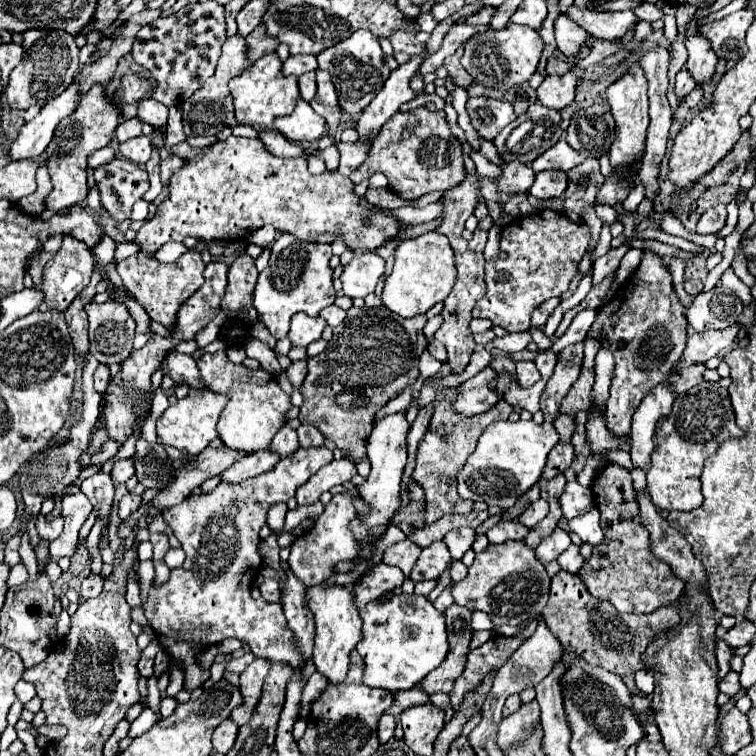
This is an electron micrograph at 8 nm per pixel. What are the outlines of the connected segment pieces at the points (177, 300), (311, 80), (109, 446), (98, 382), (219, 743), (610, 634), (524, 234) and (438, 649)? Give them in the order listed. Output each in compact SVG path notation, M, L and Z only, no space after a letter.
M189 249L187 253L183 253L177 261L173 263L161 263L157 259L151 257L143 257L141 253L135 253L127 259L123 259L121 263L117 263L117 271L121 273L123 285L127 289L131 289L131 293L135 293L137 301L143 303L143 307L147 309L147 313L151 313L151 319L161 323L167 329L175 329L175 321L177 321L177 311L181 309L181 305L197 291L201 289L205 277L205 263L201 259L201 255L193 249Z
M309 71L305 73L303 77L299 77L299 91L301 91L301 97L305 101L311 101L317 93L317 81L315 81L315 71Z
M109 439L109 441L101 447L101 451L93 457L93 461L91 461L91 463L93 463L93 465L103 465L109 457L113 457L113 455L119 451L119 447L121 447L119 443L115 443L113 439Z
M99 365L97 371L95 371L95 375L93 375L93 379L95 379L95 389L99 389L99 393L105 393L107 387L109 387L109 383L111 383L109 367L107 365Z
M229 717L227 721L223 721L215 733L213 733L213 749L219 753L227 753L231 749L231 745L235 743L237 737L237 723Z
M559 571L551 579L551 595L543 615L551 633L561 639L561 645L569 645L569 649L579 651L579 657L587 659L591 665L603 667L619 677L643 669L641 653L647 647L647 641L651 641L655 633L671 629L679 623L679 613L677 609L671 609L671 605L659 607L647 615L619 613L611 603L589 595L581 577L567 571Z
M537 211L533 215L515 217L501 231L501 249L507 253L507 259L485 263L487 293L475 303L473 317L491 319L493 325L509 333L527 331L531 327L533 309L551 297L561 297L569 289L589 241L591 231L587 223L573 223L557 211Z
M401 593L387 603L373 601L359 615L363 619L363 637L357 643L357 651L365 661L363 683L369 687L381 687L393 693L413 689L449 653L445 615L423 595Z

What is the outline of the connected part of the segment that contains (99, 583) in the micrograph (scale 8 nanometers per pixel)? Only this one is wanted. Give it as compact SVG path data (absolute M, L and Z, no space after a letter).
M99 575L85 577L81 583L81 599L87 601L91 597L97 597L101 593L101 589L103 589L103 579Z

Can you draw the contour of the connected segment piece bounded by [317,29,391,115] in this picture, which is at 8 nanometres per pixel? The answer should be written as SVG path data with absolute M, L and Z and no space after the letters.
M359 29L349 39L341 41L339 45L325 49L323 53L317 55L317 61L319 61L319 69L325 69L331 73L331 81L337 89L339 103L343 111L349 115L359 115L371 103L371 97L379 93L379 85L387 81L387 73L391 71L385 65L385 53L377 37L365 29Z

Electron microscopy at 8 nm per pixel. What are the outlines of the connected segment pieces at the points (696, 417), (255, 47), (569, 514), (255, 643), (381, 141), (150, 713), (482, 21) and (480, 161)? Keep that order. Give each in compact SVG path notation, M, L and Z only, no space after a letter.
M703 383L701 387L695 387L687 393L675 395L673 409L663 421L659 421L657 433L655 433L655 451L651 455L651 467L647 471L647 491L653 499L653 503L661 511L693 511L703 503L701 495L701 471L703 471L703 461L717 451L717 447L729 439L729 437L741 437L743 431L735 423L735 413L731 407L731 399L725 387L719 387L719 383Z
M259 25L249 37L247 37L247 59L251 63L255 63L257 59L261 59L267 53L273 53L277 49L279 41L275 41L273 37L267 37L263 25Z
M577 481L567 483L567 489L561 495L561 509L565 519L575 519L593 507L595 501L593 501L593 491L589 487L581 487Z
M327 447L297 449L289 457L281 459L279 465L275 465L275 469L259 477L245 479L241 483L219 483L211 493L191 495L187 497L187 501L163 511L163 519L171 527L173 535L181 541L181 547L187 553L187 559L179 569L171 571L171 579L165 585L151 587L149 601L143 609L145 609L145 617L153 625L165 651L177 663L183 665L187 689L195 689L209 679L209 671L197 665L197 655L203 653L203 649L207 649L209 645L219 643L227 637L237 637L249 643L255 657L265 657L277 663L289 663L291 667L299 665L301 657L295 657L295 649L291 649L291 631L287 629L283 605L281 602L267 602L262 597L251 599L249 587L263 563L259 555L259 543L261 543L259 529L267 521L269 507L275 503L287 503L291 497L295 497L295 491L299 485L303 485L311 475L315 475L321 467L325 467L331 461L333 461L333 451Z
M419 107L409 113L397 113L391 117L391 121L387 121L387 125L383 125L383 129L373 139L369 157L351 175L351 179L357 185L379 171L389 179L389 189L405 201L413 201L431 191L447 191L459 185L459 181L465 177L461 143L447 127L445 113L431 113L425 107Z
M143 709L143 713L131 723L131 727L129 727L129 733L127 733L127 737L129 739L133 739L133 737L137 737L137 735L143 735L155 721L159 719L159 713L155 713L153 709Z
M486 6L485 8L478 11L476 14L469 16L466 20L466 23L470 25L488 25L494 13L494 7Z
M471 150L470 156L475 163L475 168L479 175L489 178L495 178L501 175L501 168L495 164L492 165L485 157L481 157L480 152Z

